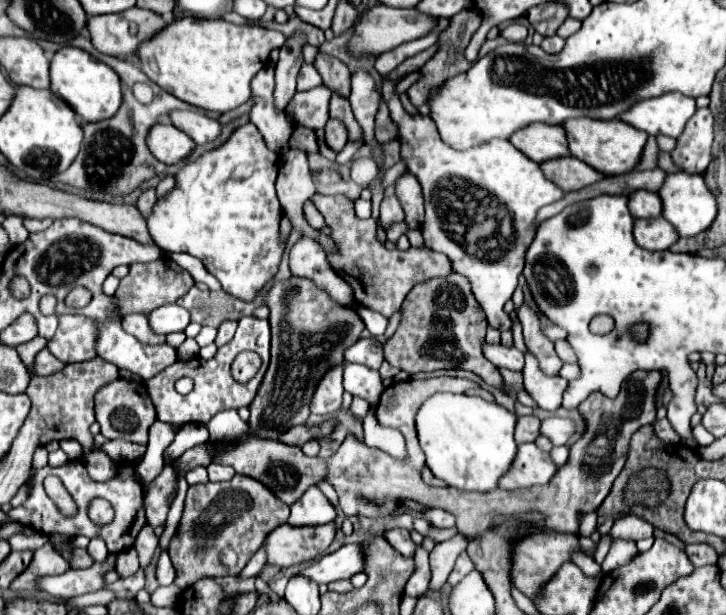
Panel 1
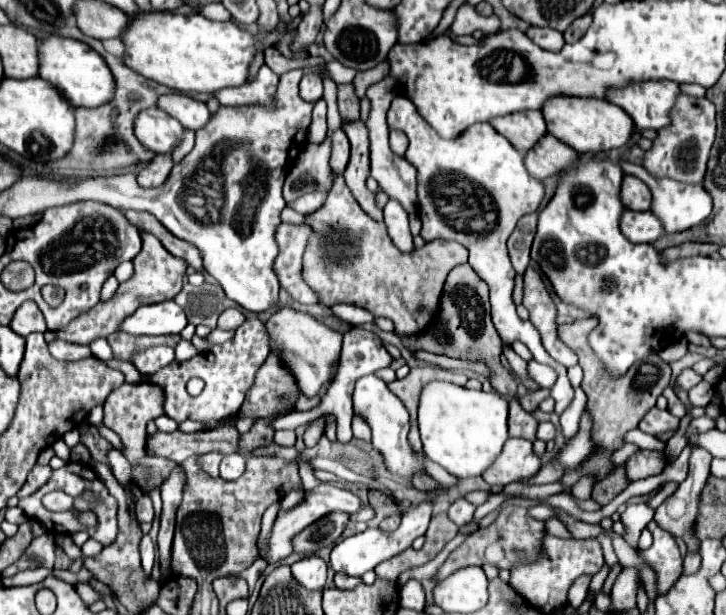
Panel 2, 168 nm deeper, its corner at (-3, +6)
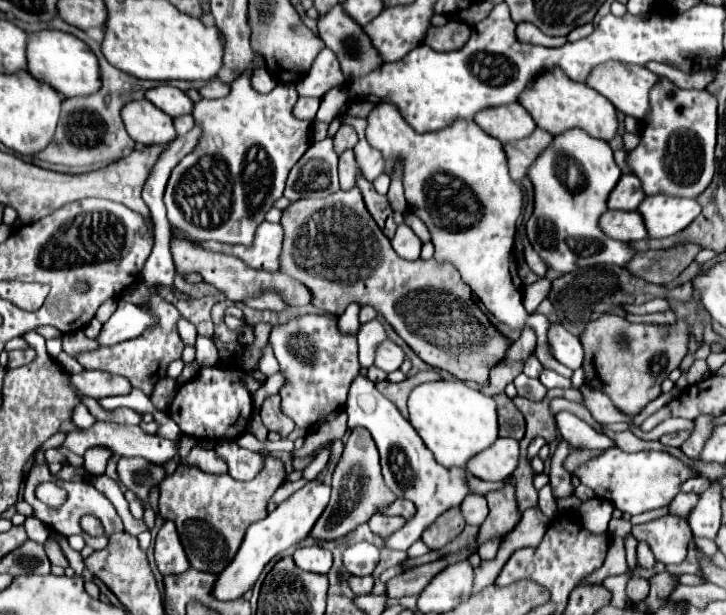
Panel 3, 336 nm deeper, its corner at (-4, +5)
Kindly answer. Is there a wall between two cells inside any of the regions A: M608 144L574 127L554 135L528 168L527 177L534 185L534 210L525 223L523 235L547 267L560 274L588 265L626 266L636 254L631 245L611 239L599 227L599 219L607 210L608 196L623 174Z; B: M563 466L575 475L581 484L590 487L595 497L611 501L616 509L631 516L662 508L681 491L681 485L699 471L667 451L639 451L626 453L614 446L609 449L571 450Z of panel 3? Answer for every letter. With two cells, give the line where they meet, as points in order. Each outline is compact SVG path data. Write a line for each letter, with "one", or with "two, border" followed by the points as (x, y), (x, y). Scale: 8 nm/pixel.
A: one
B: two, border (604, 450), (581, 463), (573, 473)

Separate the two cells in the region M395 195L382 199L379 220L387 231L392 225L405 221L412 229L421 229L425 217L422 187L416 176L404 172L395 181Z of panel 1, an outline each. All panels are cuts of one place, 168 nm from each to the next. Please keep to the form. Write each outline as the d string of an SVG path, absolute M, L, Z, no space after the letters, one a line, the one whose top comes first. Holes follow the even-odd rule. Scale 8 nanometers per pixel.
M404 172L395 182L395 195L404 209L406 224L412 229L420 230L425 217L425 203L420 183L410 172Z
M396 195L390 198L384 197L381 203L379 220L385 231L391 228L392 225L405 221L404 209L401 208L401 204L397 200Z

